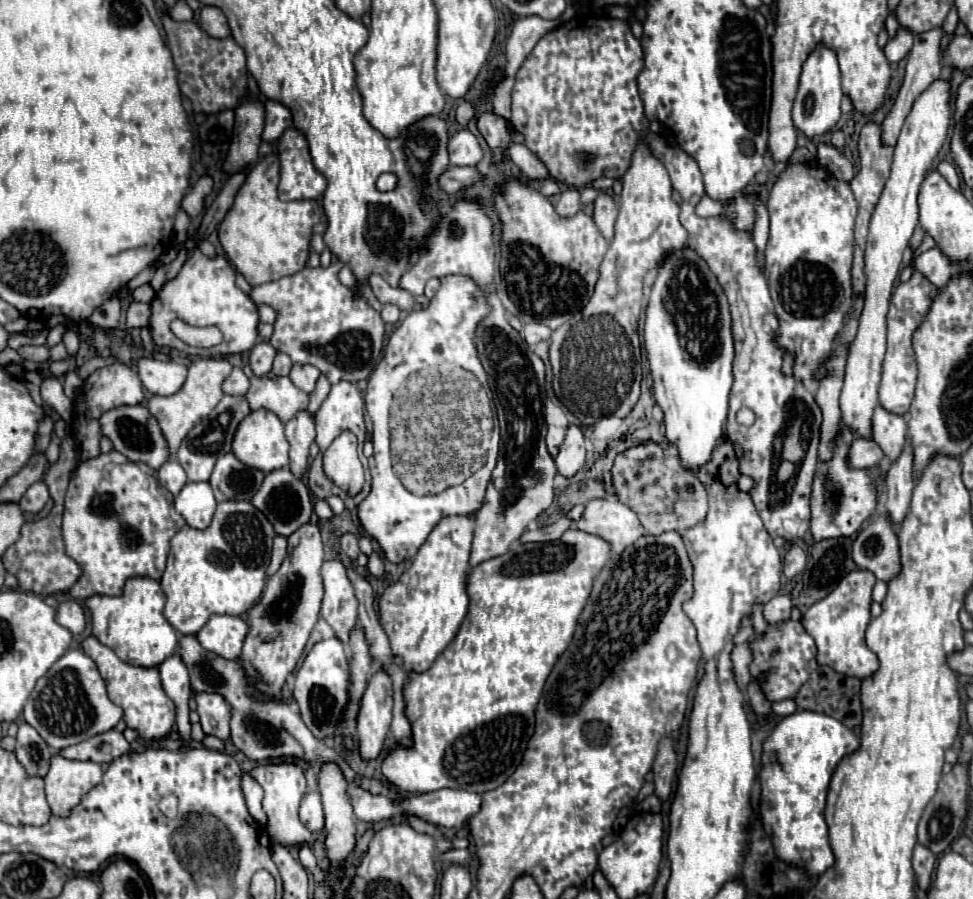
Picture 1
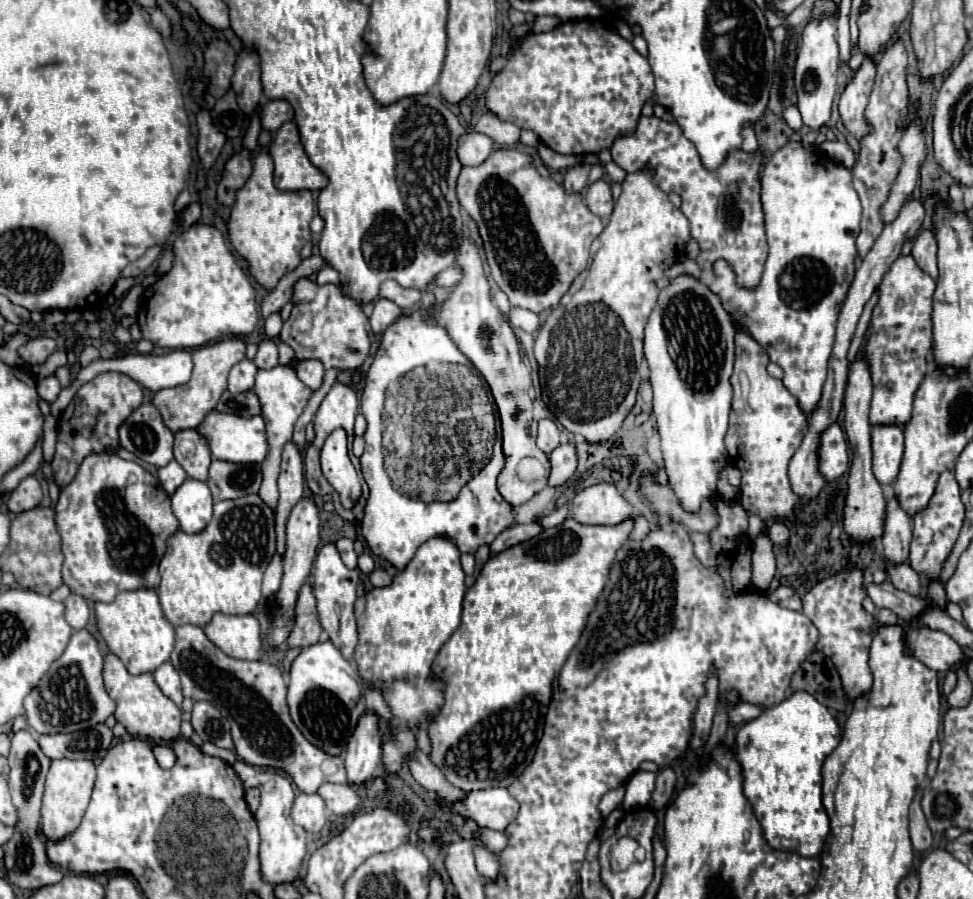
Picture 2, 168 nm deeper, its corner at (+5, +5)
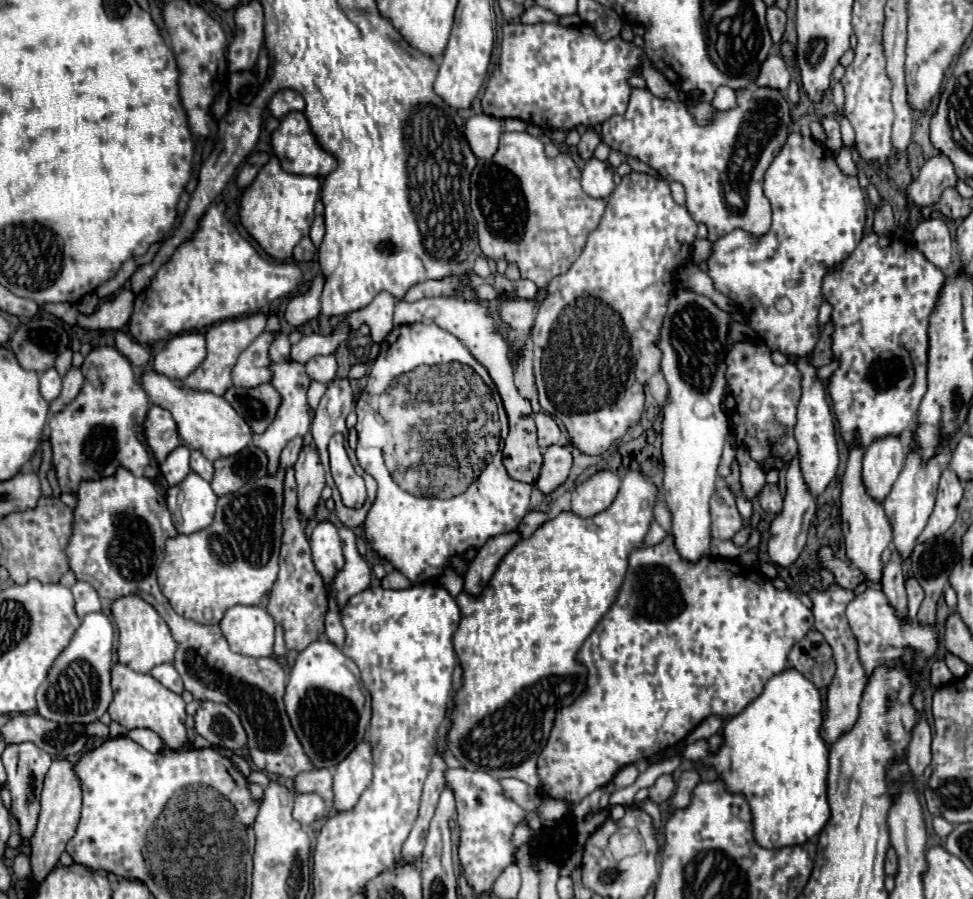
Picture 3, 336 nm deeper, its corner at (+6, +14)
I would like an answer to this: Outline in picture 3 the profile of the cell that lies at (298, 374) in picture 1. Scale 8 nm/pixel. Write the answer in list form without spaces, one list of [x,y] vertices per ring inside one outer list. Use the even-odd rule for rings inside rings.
[[[324,355],[324,357],[314,357],[312,361],[306,363],[306,373],[310,379],[320,381],[320,383],[330,383],[336,377],[336,359],[334,355]]]

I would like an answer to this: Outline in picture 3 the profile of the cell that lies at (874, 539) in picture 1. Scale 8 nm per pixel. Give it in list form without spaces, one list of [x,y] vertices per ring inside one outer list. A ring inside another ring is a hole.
[[[910,577],[906,581],[906,591],[908,591],[908,615],[914,619],[916,613],[918,613],[920,603],[924,599],[924,591],[920,589],[920,583],[914,577]]]

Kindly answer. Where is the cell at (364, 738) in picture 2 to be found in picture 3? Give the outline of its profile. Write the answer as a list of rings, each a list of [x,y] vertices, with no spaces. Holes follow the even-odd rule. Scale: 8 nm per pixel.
[[[360,743],[338,767],[334,773],[334,809],[350,811],[364,789],[372,781],[372,753],[368,743]]]

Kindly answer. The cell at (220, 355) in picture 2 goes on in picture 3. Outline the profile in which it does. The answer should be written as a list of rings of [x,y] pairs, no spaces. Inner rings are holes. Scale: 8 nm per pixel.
[[[254,313],[248,317],[238,317],[238,319],[228,319],[222,323],[212,325],[206,331],[206,345],[208,345],[208,355],[204,359],[204,363],[200,365],[200,369],[196,369],[192,375],[188,375],[184,379],[184,387],[192,387],[192,389],[200,389],[200,391],[212,391],[216,395],[224,395],[230,387],[232,387],[232,379],[230,379],[230,371],[236,365],[238,355],[266,329],[266,315],[264,313]]]

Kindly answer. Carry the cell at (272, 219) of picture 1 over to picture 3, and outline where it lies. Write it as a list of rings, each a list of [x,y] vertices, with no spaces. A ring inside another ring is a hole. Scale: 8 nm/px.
[[[272,155],[272,161],[264,165],[256,181],[244,191],[240,203],[240,221],[248,233],[260,243],[260,247],[278,261],[292,259],[292,249],[302,235],[310,231],[314,221],[314,197],[320,195],[320,181],[316,177],[286,173],[280,161]]]

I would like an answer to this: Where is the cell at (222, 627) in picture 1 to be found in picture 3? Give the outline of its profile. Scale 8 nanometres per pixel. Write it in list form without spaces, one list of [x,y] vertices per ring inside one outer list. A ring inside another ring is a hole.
[[[234,605],[226,611],[220,629],[230,649],[248,657],[272,657],[274,617],[262,605]]]

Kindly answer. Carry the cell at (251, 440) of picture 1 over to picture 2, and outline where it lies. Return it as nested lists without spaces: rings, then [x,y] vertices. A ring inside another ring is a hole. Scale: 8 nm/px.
[[[215,410],[209,412],[199,426],[201,434],[205,434],[213,458],[221,458],[227,462],[241,462],[241,464],[261,464],[269,454],[269,442],[265,432],[265,420],[263,416],[253,418],[241,418],[235,414],[217,414]]]

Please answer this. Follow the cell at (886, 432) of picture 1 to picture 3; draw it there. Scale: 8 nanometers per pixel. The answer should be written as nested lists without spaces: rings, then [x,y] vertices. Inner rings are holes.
[[[898,437],[874,441],[864,451],[862,481],[864,481],[866,493],[874,501],[882,503],[886,499],[886,495],[892,491],[892,485],[904,467],[904,461],[906,461],[906,455]]]

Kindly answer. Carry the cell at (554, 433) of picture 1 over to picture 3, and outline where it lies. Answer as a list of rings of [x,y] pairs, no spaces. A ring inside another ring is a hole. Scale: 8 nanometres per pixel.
[[[536,413],[536,427],[538,427],[538,445],[542,447],[542,451],[560,441],[560,429],[550,415]]]

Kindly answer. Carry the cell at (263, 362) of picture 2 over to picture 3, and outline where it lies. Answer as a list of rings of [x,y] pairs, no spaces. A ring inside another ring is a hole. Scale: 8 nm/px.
[[[280,333],[276,337],[276,341],[270,345],[270,357],[274,363],[280,363],[280,361],[290,361],[290,341],[284,333]]]

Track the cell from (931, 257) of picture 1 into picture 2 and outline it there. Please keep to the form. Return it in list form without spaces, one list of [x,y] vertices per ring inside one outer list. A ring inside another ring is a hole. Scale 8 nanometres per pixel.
[[[921,232],[915,238],[913,244],[913,258],[917,262],[917,266],[927,272],[933,280],[937,280],[937,264],[935,264],[935,238],[933,232]]]

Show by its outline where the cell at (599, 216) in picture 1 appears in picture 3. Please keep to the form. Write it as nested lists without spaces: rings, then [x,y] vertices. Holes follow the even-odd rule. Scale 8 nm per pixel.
[[[596,157],[588,159],[582,169],[582,189],[596,199],[604,199],[612,193],[612,169],[606,161],[598,161]]]

